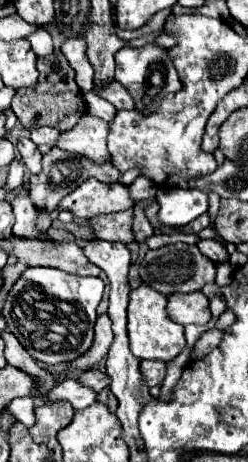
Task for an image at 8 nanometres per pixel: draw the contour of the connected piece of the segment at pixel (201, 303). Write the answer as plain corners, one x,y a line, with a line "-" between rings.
193,292
193,294
171,294
167,312
173,322
187,326
187,324
209,324
211,310
207,300
207,312
205,312
205,294

